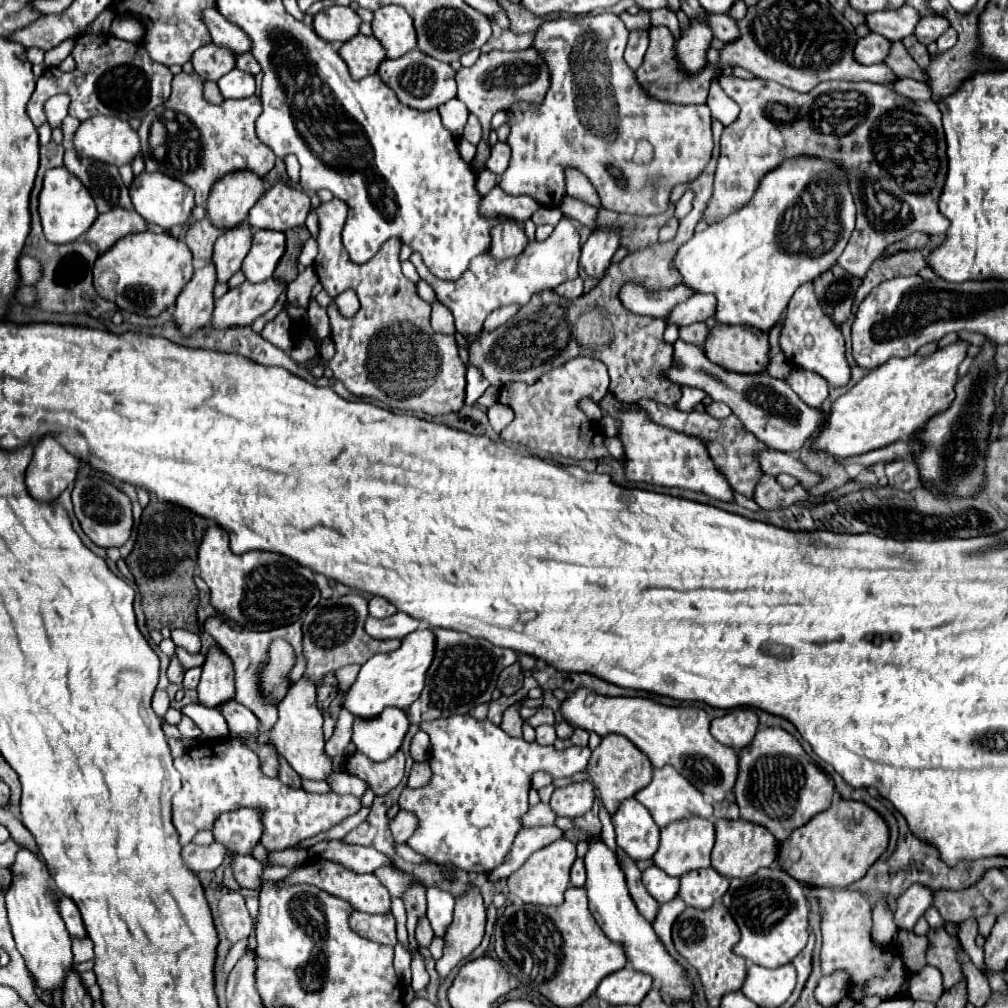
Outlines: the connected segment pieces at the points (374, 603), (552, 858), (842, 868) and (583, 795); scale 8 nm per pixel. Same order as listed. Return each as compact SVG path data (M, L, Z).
M372 597L368 603L368 611L376 619L386 619L386 617L392 617L398 609L384 597Z
M564 837L546 845L544 849L530 855L530 859L508 877L510 897L520 903L532 905L560 905L564 901L564 891L570 885L570 867L576 859L576 845Z
M840 799L812 817L806 825L796 829L782 845L780 845L780 867L808 887L832 887L842 889L856 881L860 881L872 863L886 851L888 847L888 825L886 821L860 801Z
M590 781L566 785L556 789L550 799L550 807L558 817L576 819L592 809L594 803L594 787Z

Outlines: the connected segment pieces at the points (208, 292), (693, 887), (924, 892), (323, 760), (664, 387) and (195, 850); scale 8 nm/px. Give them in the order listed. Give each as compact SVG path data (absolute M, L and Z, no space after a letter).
M210 263L204 269L198 269L190 283L182 289L182 293L176 299L174 309L174 323L182 331L184 337L190 337L192 333L204 329L210 323L212 317L212 289L216 285L216 271Z
M698 869L696 873L686 873L680 877L680 899L688 907L696 909L708 909L714 901L722 899L722 895L728 891L730 881L716 873L716 869Z
M912 885L898 901L894 913L894 925L898 931L912 931L916 921L932 905L932 891L922 885Z
M302 677L294 683L278 705L278 721L272 731L260 733L257 743L274 743L280 755L292 765L292 769L304 779L326 779L332 773L332 759L324 753L324 733L322 733L322 713L316 707L316 685L310 677Z
M712 119L712 133L714 133L714 155L708 167L688 183L688 189L694 191L692 211L680 219L680 227L676 237L668 243L656 243L646 249L634 251L626 255L620 263L610 265L608 273L600 279L600 283L586 295L578 299L562 299L554 291L542 291L530 299L526 307L522 307L510 321L494 331L482 331L478 339L470 345L470 365L482 371L482 375L490 381L492 387L502 387L512 381L522 381L532 385L544 373L564 365L574 357L594 357L608 367L610 373L610 393L618 401L638 401L638 399L652 399L656 403L674 407L676 401L682 397L680 387L670 383L662 373L672 363L672 345L662 341L664 335L664 321L654 317L640 317L620 309L620 299L616 293L624 281L640 281L648 285L648 289L672 289L676 285L676 273L672 273L672 253L684 241L694 235L696 223L702 219L708 201L712 197L712 183L714 171L718 161L718 141L722 135L724 125L718 119Z
M214 841L212 845L206 845L206 847L200 847L200 845L194 845L194 843L188 843L188 845L182 847L184 863L194 873L214 871L224 863L226 857L232 857L232 855L234 855L234 851L230 851L226 845L222 845L218 841Z

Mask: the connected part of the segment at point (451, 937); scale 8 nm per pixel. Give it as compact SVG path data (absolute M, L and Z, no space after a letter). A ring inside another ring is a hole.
M470 887L468 893L464 897L460 897L456 901L456 909L454 909L454 921L448 927L448 933L444 937L444 955L440 961L436 961L436 971L438 975L444 979L464 957L468 957L482 941L484 937L484 927L486 927L486 907L482 903L482 897L478 893L476 887Z

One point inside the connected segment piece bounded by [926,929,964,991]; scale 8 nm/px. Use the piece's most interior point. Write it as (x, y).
(943, 956)

